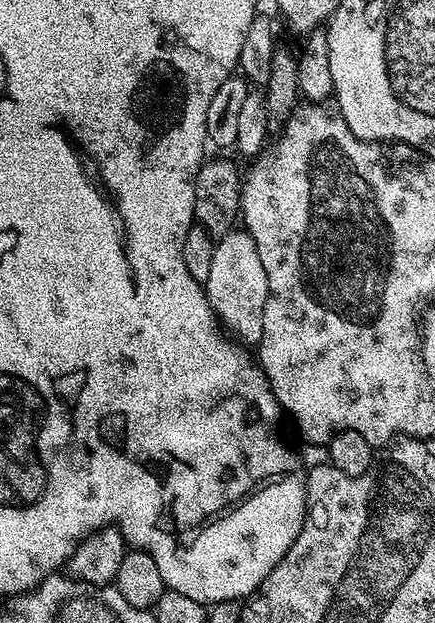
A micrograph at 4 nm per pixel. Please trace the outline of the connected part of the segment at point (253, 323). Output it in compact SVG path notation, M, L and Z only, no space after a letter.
M235 229L215 242L211 273L208 274L204 286L221 322L228 327L230 325L247 344L261 343L264 305L268 301L270 290L260 253L256 253L256 241L252 241L249 231Z

